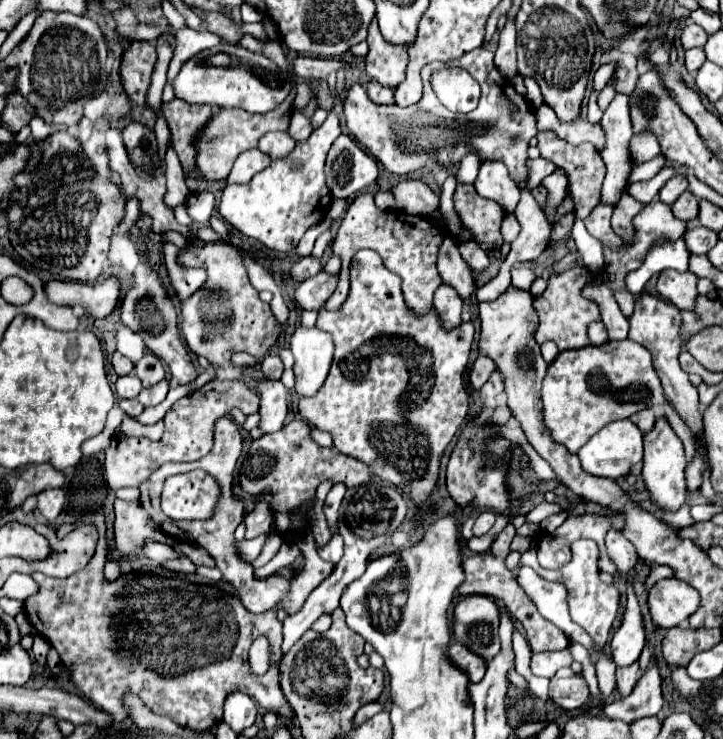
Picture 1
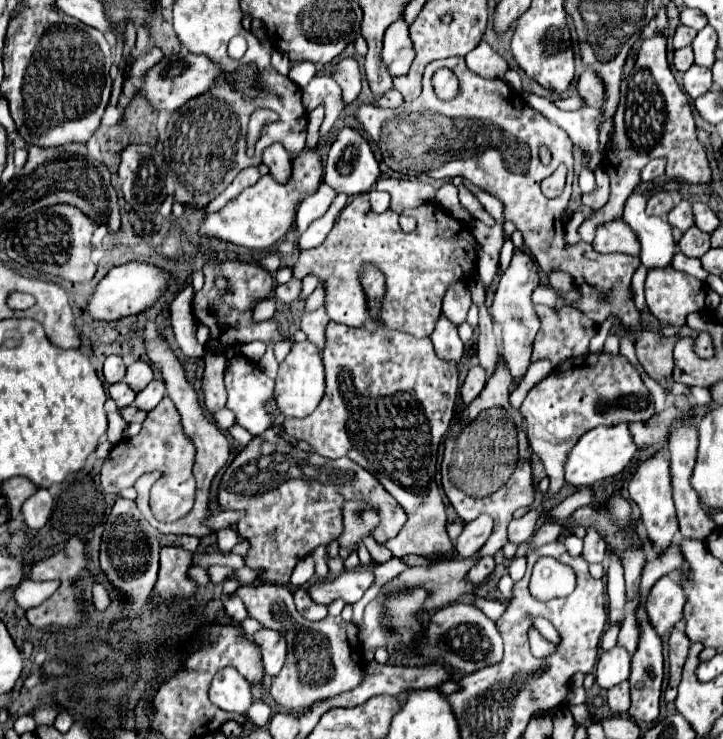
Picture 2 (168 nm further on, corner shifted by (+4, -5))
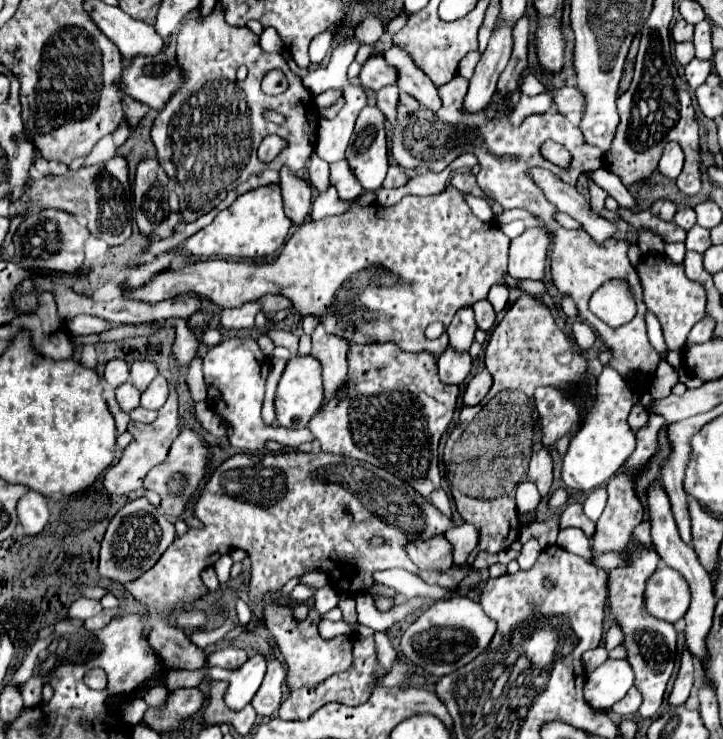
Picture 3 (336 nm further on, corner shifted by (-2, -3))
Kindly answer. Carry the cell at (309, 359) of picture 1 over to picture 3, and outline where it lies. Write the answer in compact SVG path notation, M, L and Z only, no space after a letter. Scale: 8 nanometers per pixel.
M295 356L287 362L275 396L275 416L283 428L305 428L323 402L321 364L313 356Z

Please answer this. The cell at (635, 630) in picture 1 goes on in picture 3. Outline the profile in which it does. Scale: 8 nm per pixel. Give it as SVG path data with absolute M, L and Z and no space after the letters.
M605 660L597 670L587 674L585 700L593 708L609 710L633 686L633 670L627 660Z

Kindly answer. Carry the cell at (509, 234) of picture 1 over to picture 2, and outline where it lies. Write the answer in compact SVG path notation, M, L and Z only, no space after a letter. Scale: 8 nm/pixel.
M471 186L471 190L477 194L479 202L487 208L487 212L495 218L495 222L505 222L505 216L503 216L503 202L501 202L501 200L497 200L497 198L491 196L491 194L479 194L479 190L473 188L473 186Z

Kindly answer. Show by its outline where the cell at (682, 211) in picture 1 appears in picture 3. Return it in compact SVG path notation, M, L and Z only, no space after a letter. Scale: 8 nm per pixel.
M679 208L673 222L677 226L681 226L683 230L689 230L695 224L695 210L693 208Z

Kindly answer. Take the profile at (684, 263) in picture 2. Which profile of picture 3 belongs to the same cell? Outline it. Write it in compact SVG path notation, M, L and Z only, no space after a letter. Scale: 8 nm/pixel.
M679 242L667 244L667 246L665 246L665 254L667 254L673 262L681 264L681 262L683 262L683 258L685 258L685 244L679 244Z

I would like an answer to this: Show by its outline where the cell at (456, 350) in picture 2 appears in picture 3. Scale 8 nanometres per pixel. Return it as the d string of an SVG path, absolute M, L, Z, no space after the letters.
M447 348L445 354L441 354L441 358L437 360L437 366L443 384L461 386L471 372L471 358L469 354L457 354L453 352L453 348Z

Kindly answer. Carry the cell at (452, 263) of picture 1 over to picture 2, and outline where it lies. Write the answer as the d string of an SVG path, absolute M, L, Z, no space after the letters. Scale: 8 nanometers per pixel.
M453 282L447 288L447 294L443 298L443 312L453 324L461 324L467 318L467 310L471 306L471 292L465 282Z

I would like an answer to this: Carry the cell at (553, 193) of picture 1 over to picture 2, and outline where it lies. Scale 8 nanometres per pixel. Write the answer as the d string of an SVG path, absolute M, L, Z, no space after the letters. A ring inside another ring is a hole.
M465 58L439 60L439 66L451 68L459 76L461 92L455 100L431 104L431 84L429 80L423 80L419 98L407 106L379 108L373 104L361 104L357 108L355 118L365 134L377 144L383 162L407 178L415 178L417 174L445 180L461 176L487 190L505 204L505 220L511 220L517 230L523 232L525 248L545 274L551 268L559 268L571 274L573 280L587 284L577 286L583 296L571 306L579 308L597 324L601 324L609 314L615 314L627 330L629 326L631 330L637 328L641 318L633 300L629 298L629 288L631 276L641 266L639 258L625 254L599 254L591 244L585 242L575 246L567 246L563 242L561 218L571 196L573 180L573 142L569 140L567 132L525 104L523 98L503 80L485 80L471 72ZM417 114L421 114L421 126L411 126L411 116ZM539 144L549 146L553 154L549 166L543 166L537 158ZM559 164L565 164L569 170L567 184L559 198L549 200L541 194L539 184L543 178L551 176Z

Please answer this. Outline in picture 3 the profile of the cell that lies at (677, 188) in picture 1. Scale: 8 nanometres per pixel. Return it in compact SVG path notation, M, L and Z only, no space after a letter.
M657 200L657 202L651 206L653 216L657 216L657 218L661 218L661 220L667 220L667 222L673 220L675 210L677 210L677 206L675 206L673 202L669 202L669 200Z

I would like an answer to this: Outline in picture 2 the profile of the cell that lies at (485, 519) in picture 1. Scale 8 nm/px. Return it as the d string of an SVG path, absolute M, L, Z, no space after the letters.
M487 514L467 522L461 536L457 538L457 544L455 544L459 556L469 558L469 556L477 554L479 548L487 542L491 530L493 530L493 522L491 522L491 516L487 516Z

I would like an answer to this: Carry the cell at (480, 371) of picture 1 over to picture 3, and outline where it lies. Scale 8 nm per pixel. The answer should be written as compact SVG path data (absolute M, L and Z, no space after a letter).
M483 370L483 372L475 374L475 376L469 380L469 384L467 384L467 388L465 388L465 394L463 394L465 406L475 406L475 404L479 404L479 402L487 396L489 388L491 388L491 376L489 376L489 372Z

